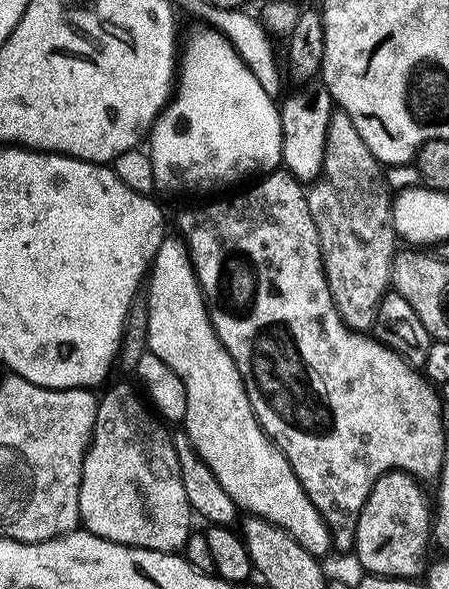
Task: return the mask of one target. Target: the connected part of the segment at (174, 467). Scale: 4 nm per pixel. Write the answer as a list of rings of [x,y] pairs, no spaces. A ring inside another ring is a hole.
[[[115,386],[107,395],[102,395],[95,439],[91,441],[83,469],[81,526],[86,533],[106,542],[162,554],[179,554],[191,538],[193,511],[189,496],[185,496],[185,480],[181,480],[181,464],[172,431],[166,430],[168,427],[140,398],[131,386]]]

